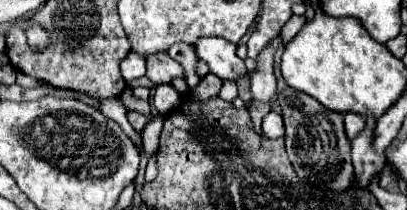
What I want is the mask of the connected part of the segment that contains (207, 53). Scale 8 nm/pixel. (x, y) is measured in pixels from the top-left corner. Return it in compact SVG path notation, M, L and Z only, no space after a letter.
M202 37L196 43L198 57L202 57L210 71L222 81L236 81L246 75L244 61L236 55L236 45L218 37Z

